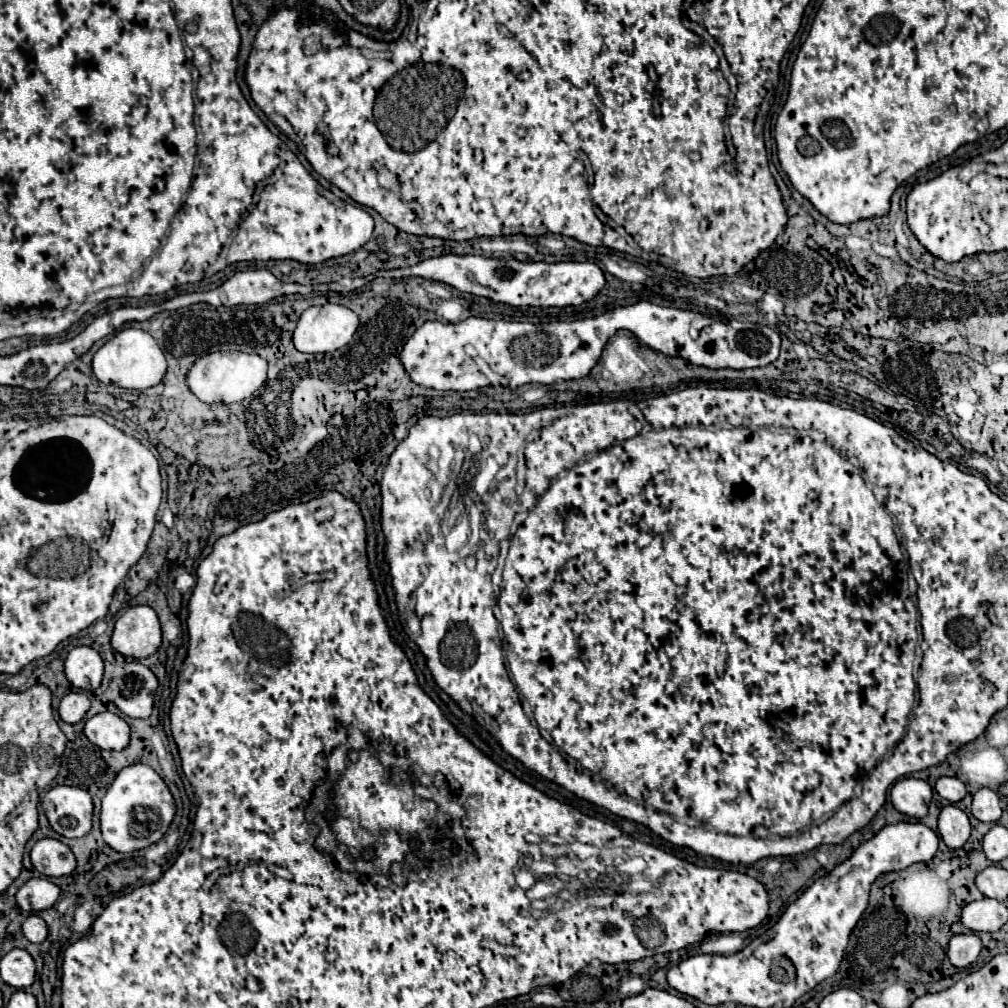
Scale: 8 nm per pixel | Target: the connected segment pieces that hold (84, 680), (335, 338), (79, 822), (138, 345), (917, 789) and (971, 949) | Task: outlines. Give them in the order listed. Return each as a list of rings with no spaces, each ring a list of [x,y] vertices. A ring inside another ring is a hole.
[[[74,647],[64,661],[64,671],[74,687],[94,691],[102,681],[104,663],[100,653],[92,647]]]
[[[342,305],[310,307],[298,319],[292,341],[300,353],[328,353],[344,347],[358,327],[358,315]]]
[[[58,785],[42,795],[50,827],[64,837],[84,837],[92,827],[92,797],[80,787]]]
[[[122,329],[118,331],[112,339],[108,339],[94,355],[92,359],[92,371],[98,377],[98,381],[102,383],[114,383],[118,387],[124,389],[132,389],[132,391],[144,391],[156,383],[160,383],[160,379],[166,373],[166,357],[162,353],[162,349],[158,347],[158,343],[154,341],[154,337],[142,329]]]
[[[906,777],[894,783],[894,787],[890,789],[890,799],[900,813],[920,819],[928,813],[932,787],[922,779]]]
[[[968,933],[968,935],[954,935],[950,939],[946,953],[948,953],[948,959],[954,967],[964,969],[978,959],[980,951],[982,951],[980,937],[976,933]]]

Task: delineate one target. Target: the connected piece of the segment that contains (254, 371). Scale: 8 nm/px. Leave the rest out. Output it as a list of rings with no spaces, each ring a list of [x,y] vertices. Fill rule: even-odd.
[[[226,351],[226,353],[210,353],[194,361],[186,375],[188,389],[204,403],[236,403],[250,397],[256,389],[266,381],[266,361],[260,355],[250,355],[242,351]]]

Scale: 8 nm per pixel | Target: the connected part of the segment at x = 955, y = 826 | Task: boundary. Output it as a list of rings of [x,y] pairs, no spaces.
[[[946,805],[940,811],[938,833],[950,849],[960,849],[970,839],[970,831],[970,819],[962,809],[958,809],[956,805]]]

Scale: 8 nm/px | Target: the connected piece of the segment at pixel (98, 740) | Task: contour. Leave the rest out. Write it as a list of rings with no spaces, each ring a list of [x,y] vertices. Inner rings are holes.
[[[98,713],[84,723],[84,735],[100,749],[120,751],[130,741],[130,727],[114,713]]]

